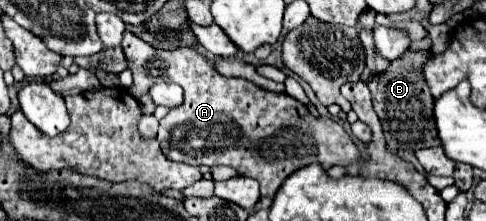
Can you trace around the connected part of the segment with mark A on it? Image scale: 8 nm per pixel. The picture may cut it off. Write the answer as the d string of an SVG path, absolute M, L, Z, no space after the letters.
M130 31L124 33L122 49L128 59L128 69L134 75L134 83L128 87L128 93L140 99L154 83L170 81L178 83L184 89L184 103L168 111L164 119L160 119L158 141L168 159L188 163L188 165L228 165L234 167L240 175L252 177L260 183L260 193L264 197L274 197L282 181L296 169L306 167L310 163L322 163L324 169L332 165L352 165L360 161L360 151L342 129L330 117L314 117L306 105L292 99L286 93L266 91L242 77L224 77L216 71L216 65L206 55L198 53L192 47L176 47L172 51L160 51Z

